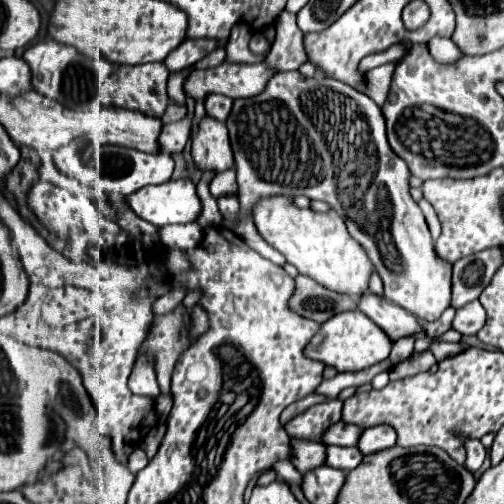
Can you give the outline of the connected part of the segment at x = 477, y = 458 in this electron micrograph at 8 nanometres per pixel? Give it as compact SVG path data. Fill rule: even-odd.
M465 440L465 448L467 448L465 468L475 474L475 472L481 468L487 452L485 452L485 448L483 448L483 444L481 444L479 440Z

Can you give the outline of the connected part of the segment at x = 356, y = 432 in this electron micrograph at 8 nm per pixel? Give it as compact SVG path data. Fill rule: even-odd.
M337 422L331 428L327 428L321 436L321 442L325 446L357 446L357 436L361 436L361 428L345 422Z

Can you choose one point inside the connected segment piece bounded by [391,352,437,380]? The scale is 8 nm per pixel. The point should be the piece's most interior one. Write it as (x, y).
(420, 362)

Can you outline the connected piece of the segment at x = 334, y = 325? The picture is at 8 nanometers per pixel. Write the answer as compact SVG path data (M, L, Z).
M349 310L339 312L337 316L321 324L317 334L305 346L305 356L311 360L319 360L325 366L333 366L337 372L359 372L383 362L389 356L391 346L393 342L381 330L377 330L377 324L373 324L363 312Z

